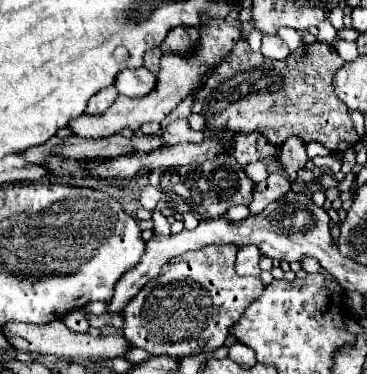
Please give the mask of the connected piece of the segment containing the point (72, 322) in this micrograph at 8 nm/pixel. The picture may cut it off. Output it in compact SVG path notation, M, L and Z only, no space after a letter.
M82 308L72 310L70 314L66 314L66 316L62 318L62 322L64 322L70 330L74 330L74 332L88 332L88 328L90 328L90 324L88 324Z

